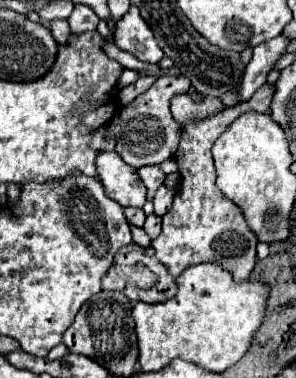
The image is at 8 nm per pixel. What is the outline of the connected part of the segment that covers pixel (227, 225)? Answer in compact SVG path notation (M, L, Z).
M263 84L247 102L225 108L225 112L209 118L195 118L193 122L187 122L183 126L181 144L175 154L183 182L175 194L171 210L163 216L163 232L157 236L157 240L151 242L151 246L157 248L155 250L157 258L163 264L167 264L173 276L179 276L185 268L193 264L211 262L211 264L221 264L225 270L233 274L237 282L243 282L249 278L251 270L255 268L257 236L249 228L243 212L217 188L215 184L217 172L211 156L211 146L217 134L221 134L221 130L225 130L225 126L233 122L237 114L249 110L269 112L271 98L273 98L273 84Z

